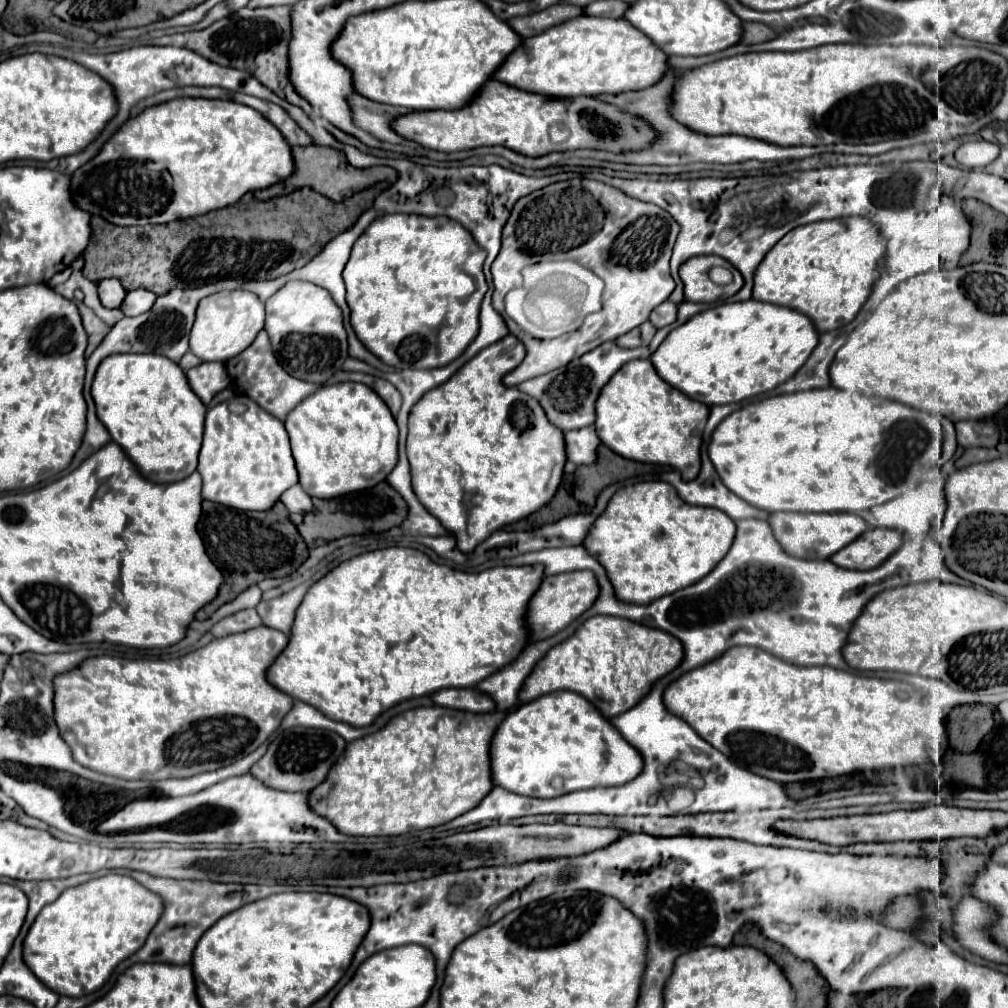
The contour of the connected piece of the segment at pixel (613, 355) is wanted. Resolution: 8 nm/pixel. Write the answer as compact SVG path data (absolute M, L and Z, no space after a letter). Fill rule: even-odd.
M608 341L608 343L602 343L600 347L584 353L582 357L570 361L568 365L560 367L558 371L524 381L522 385L518 385L518 389L536 397L540 401L540 405L546 409L550 423L554 423L558 429L562 429L562 431L582 429L596 421L596 399L598 399L602 387L610 381L610 377L624 363L628 363L632 359L648 359L648 357L650 357L648 347L622 349L614 341Z

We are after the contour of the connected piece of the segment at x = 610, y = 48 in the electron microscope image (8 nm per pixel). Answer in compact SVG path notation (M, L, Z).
M580 15L524 43L502 63L494 79L546 97L578 97L638 91L656 85L668 71L668 55L656 49L640 29L626 19Z

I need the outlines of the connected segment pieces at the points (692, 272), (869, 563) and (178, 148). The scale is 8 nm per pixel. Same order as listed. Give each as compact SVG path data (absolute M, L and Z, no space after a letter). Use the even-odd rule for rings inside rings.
M702 255L702 257L688 259L680 267L680 279L684 281L686 301L696 301L696 303L716 303L720 299L732 297L742 287L742 275L726 259L716 257L716 255ZM712 267L726 267L726 269L730 269L732 275L734 275L732 283L716 285L708 277L708 271Z
M880 527L868 529L866 533L862 533L862 537L858 537L842 551L838 551L832 557L832 563L844 569L860 569L860 571L874 569L880 563L884 563L894 551L898 551L900 545L902 545L900 531Z
M182 97L154 105L138 117L126 121L126 125L104 145L100 153L72 175L72 195L80 209L90 211L92 215L102 215L114 225L150 225L224 209L234 205L242 195L276 185L292 173L294 157L290 153L290 145L262 113L236 101Z

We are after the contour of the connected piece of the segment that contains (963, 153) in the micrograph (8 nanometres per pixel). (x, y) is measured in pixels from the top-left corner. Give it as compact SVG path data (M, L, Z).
M986 141L962 143L960 149L956 151L956 161L968 169L986 167L988 163L992 163L992 159L996 159L996 145Z

